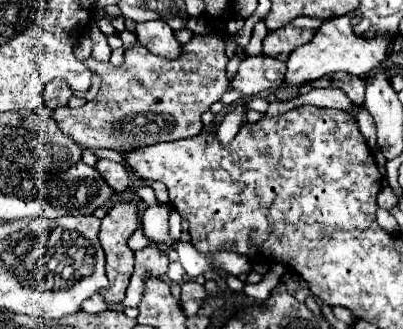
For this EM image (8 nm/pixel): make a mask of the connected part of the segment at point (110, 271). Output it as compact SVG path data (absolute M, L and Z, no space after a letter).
M121 201L115 207L111 207L107 211L107 215L101 219L101 231L99 231L99 239L101 245L105 249L105 257L107 257L107 277L109 277L109 287L99 291L107 303L117 303L125 297L129 279L133 275L133 263L135 263L135 253L129 249L127 241L133 235L133 231L139 227L139 211L137 211L137 203L135 201Z

